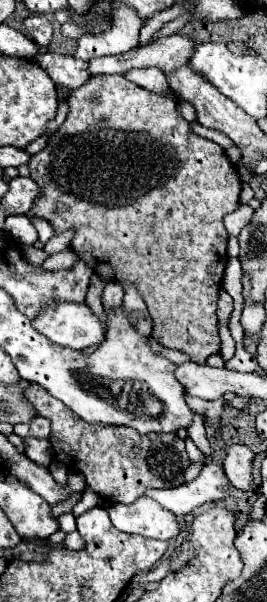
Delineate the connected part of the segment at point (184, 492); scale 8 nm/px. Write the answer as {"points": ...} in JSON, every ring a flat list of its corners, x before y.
{"points":[[224,444,220,446,220,454,216,454,212,462,202,468,196,480,170,490,148,490,144,496,156,500,164,510,170,510,176,516,184,516,206,502,220,500,228,494,228,478,224,476,220,464,222,458]]}

